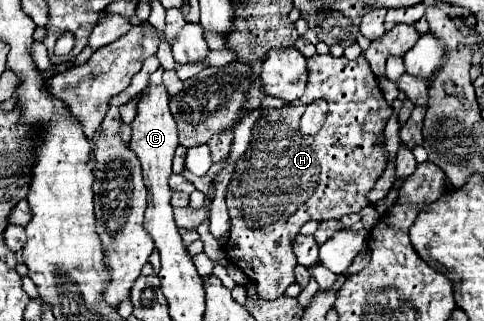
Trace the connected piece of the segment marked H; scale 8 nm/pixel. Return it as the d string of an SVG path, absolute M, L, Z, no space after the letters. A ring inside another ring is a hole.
M313 55L309 57L307 65L309 79L303 97L285 109L271 109L255 123L251 143L235 163L235 171L225 195L231 217L225 255L257 285L259 297L267 301L281 297L285 289L295 283L293 269L297 259L293 253L293 241L299 229L311 219L341 219L347 213L359 213L371 205L367 193L373 189L387 165L383 129L387 119L393 115L393 107L385 101L377 77L373 75L365 57L361 55L355 61L349 61L347 57ZM311 99L325 99L329 103L329 115L317 135L303 135L299 131L299 119Z

